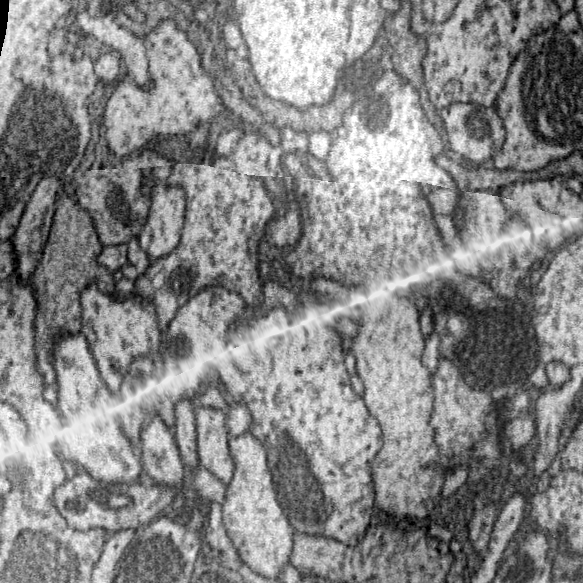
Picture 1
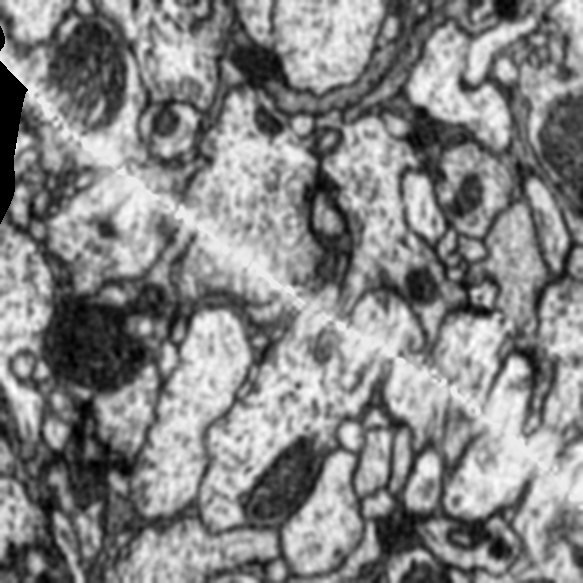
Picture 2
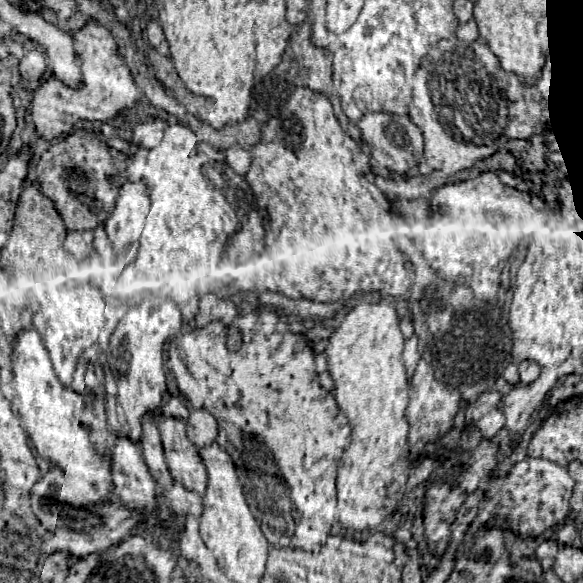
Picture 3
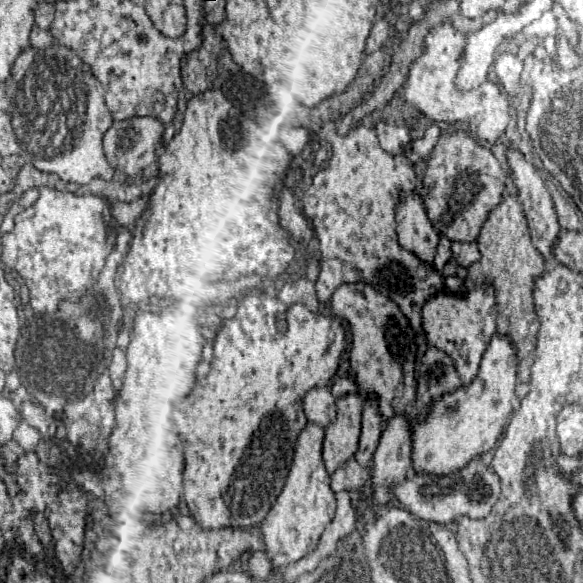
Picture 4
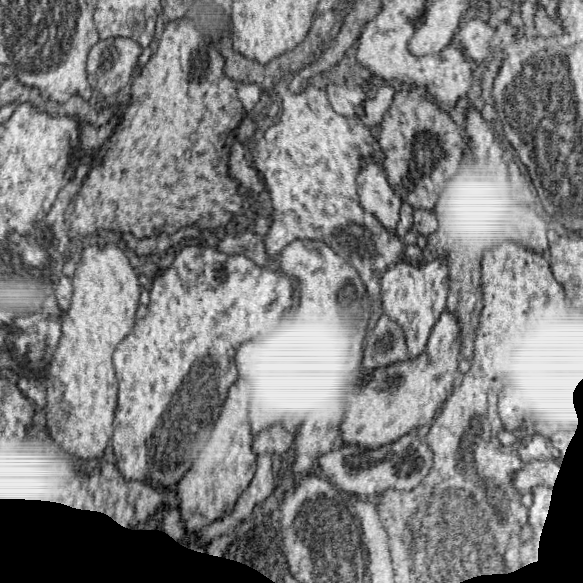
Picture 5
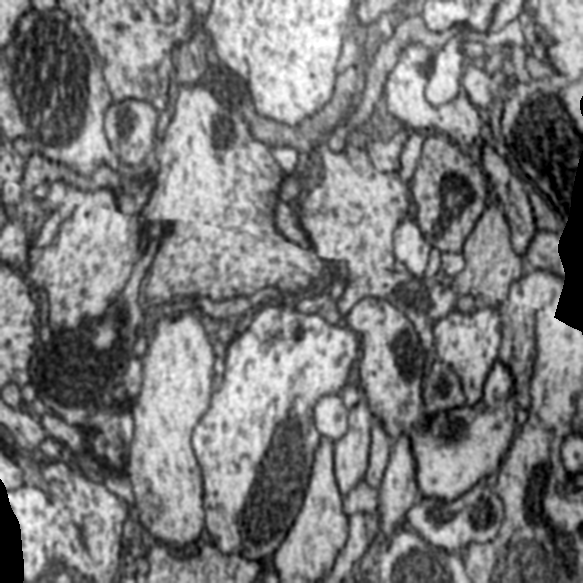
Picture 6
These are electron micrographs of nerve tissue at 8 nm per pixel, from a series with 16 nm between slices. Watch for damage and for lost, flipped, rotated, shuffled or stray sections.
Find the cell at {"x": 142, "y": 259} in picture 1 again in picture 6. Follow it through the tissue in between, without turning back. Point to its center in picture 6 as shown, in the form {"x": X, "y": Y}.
{"x": 434, "y": 260}

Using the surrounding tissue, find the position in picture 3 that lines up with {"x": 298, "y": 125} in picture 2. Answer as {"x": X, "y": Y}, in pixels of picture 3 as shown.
{"x": 242, "y": 159}

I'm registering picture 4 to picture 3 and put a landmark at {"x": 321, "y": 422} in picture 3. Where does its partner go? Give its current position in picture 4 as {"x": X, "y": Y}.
{"x": 205, "y": 409}

